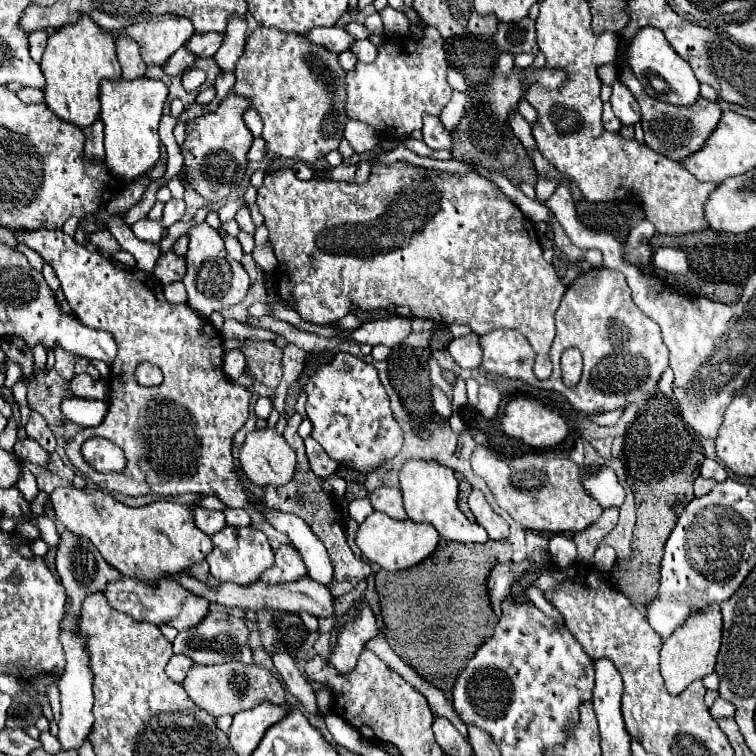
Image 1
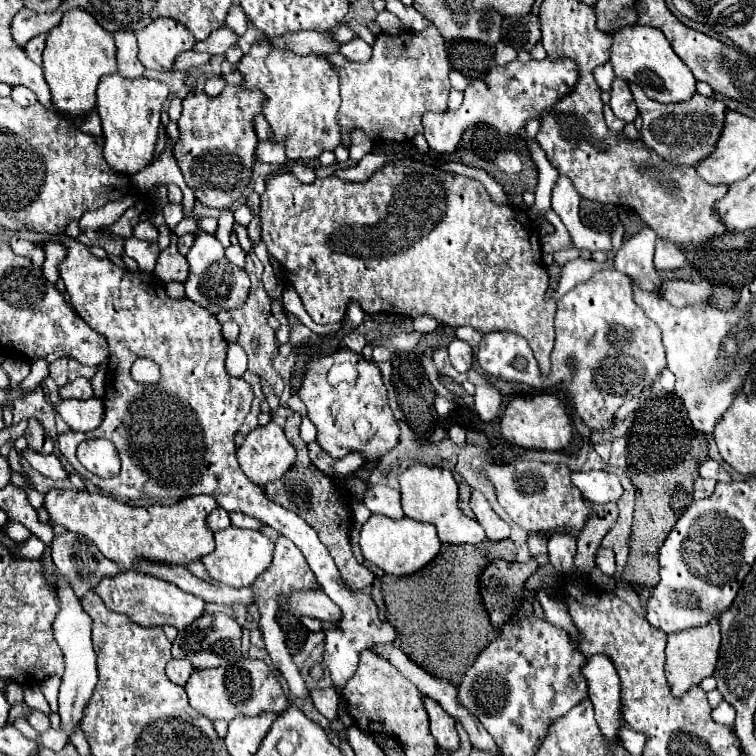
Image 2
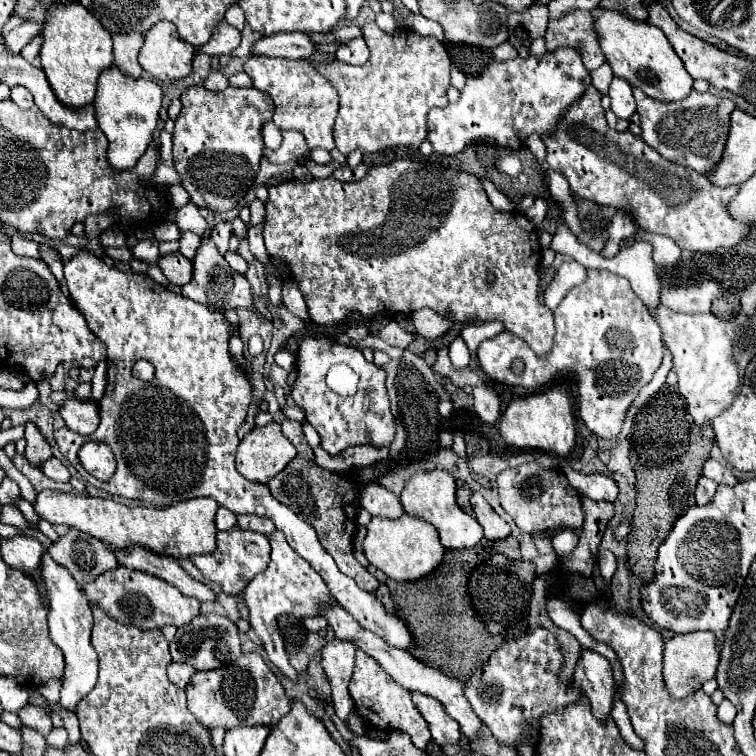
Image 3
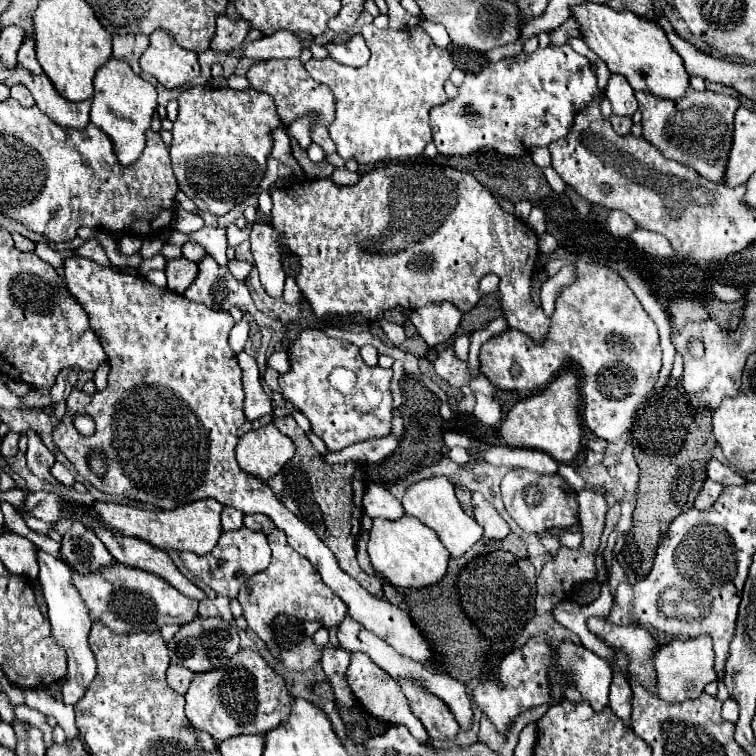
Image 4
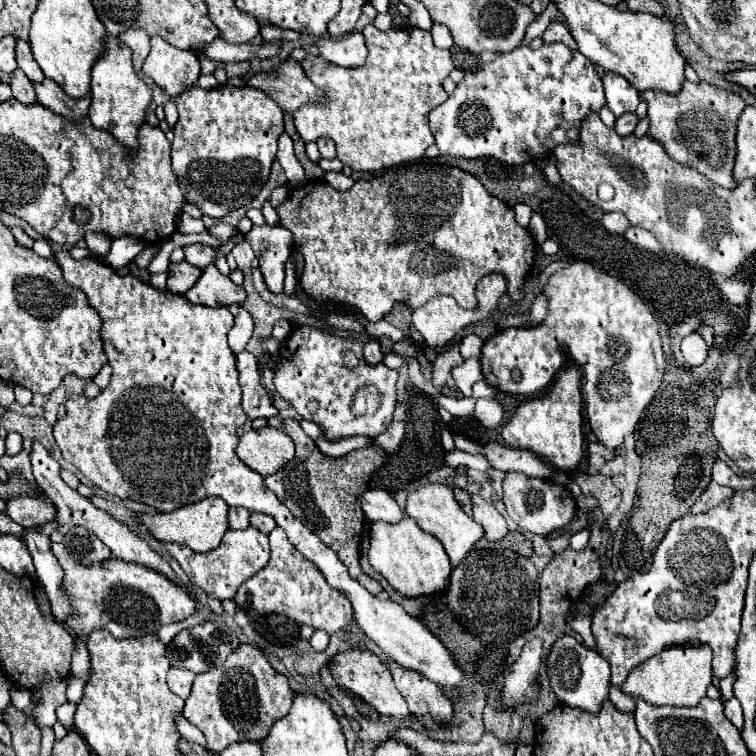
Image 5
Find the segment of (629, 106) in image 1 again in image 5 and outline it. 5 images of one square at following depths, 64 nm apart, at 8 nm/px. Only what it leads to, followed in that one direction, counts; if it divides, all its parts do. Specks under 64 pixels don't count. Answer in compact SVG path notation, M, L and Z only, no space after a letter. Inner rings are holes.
M608 72L604 76L604 92L606 92L606 104L616 118L626 112L636 112L636 106L640 104L638 90L632 88L632 84L624 80L624 76Z

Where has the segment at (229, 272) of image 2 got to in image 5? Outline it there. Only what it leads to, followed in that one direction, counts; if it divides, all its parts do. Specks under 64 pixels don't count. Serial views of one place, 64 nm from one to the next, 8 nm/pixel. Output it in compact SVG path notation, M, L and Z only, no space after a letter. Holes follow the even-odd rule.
M208 264L208 268L202 268L202 276L198 282L184 294L192 304L202 306L242 306L246 300L246 290L242 286L236 286L228 276L224 276L216 264Z

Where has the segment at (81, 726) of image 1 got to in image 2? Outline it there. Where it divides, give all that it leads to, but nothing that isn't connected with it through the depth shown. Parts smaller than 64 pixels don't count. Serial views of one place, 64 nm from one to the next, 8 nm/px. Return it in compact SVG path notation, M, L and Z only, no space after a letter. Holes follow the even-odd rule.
M56 576L56 588L58 588L58 598L60 598L60 612L54 620L54 638L58 642L58 646L64 652L64 662L66 662L66 670L62 676L62 684L60 684L60 726L62 732L70 738L74 734L74 730L80 726L80 720L84 718L84 708L94 692L98 674L96 674L96 652L92 648L92 640L90 640L90 628L92 628L92 620L90 616L86 616L86 612L82 610L82 602L80 598L76 598L76 594L72 592L72 588L68 586L68 582L62 576Z

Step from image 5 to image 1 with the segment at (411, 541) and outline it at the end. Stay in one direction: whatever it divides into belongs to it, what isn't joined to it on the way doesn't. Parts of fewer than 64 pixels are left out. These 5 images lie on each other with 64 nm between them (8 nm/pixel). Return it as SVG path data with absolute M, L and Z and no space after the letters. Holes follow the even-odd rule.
M372 512L358 528L356 534L356 544L362 550L362 554L370 560L376 562L378 566L396 572L396 570L404 570L410 566L416 566L420 560L424 560L438 544L438 532L432 524L418 524L412 520L394 520L384 512Z

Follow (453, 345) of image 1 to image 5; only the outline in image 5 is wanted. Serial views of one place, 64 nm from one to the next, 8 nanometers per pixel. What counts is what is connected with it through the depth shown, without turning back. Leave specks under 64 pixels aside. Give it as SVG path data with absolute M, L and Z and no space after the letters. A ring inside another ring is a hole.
M470 334L470 336L464 336L464 338L460 340L460 354L462 354L462 358L480 356L482 344L484 344L484 342L482 342L478 336L474 336L474 334Z

